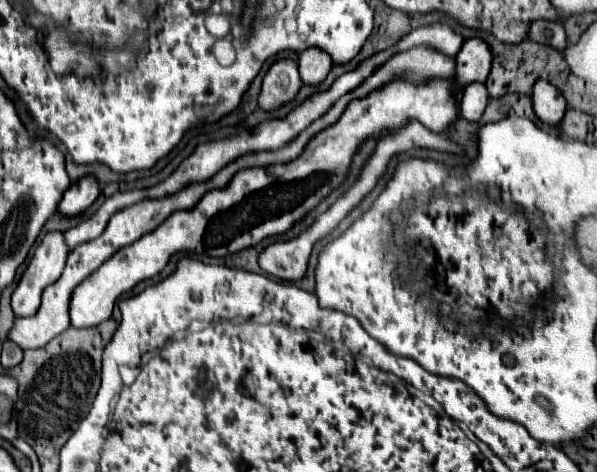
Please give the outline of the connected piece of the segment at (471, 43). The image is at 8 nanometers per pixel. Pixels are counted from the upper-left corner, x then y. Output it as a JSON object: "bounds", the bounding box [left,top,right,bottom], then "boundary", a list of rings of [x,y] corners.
{"bounds":[454,38,492,90],"boundary":[[[468,38],[462,50],[456,54],[456,76],[454,90],[472,82],[486,82],[492,66],[490,46],[482,38]]]}

